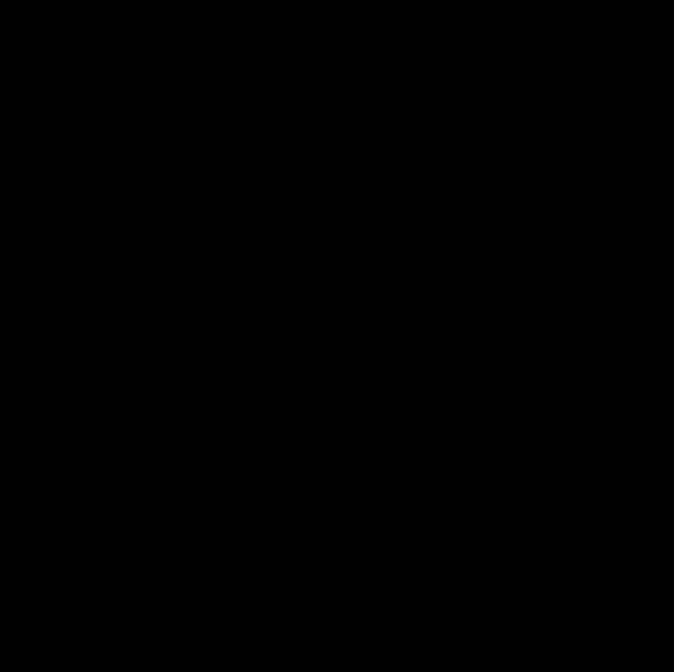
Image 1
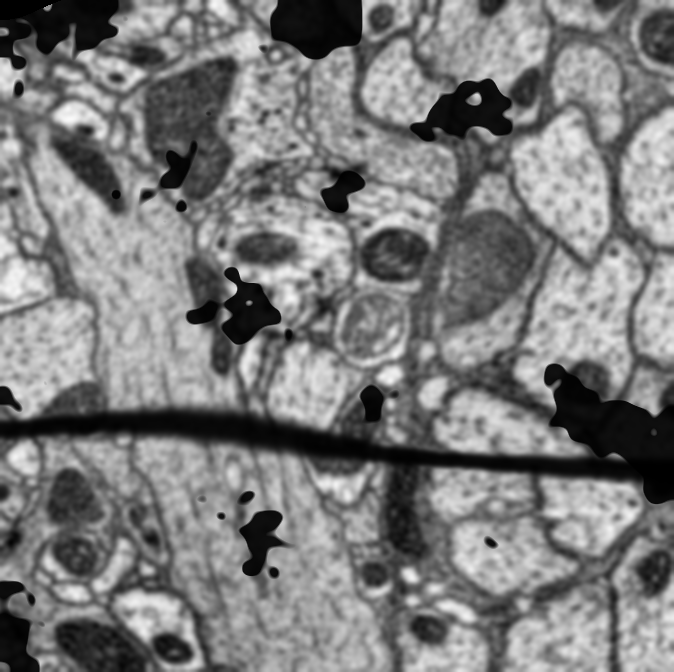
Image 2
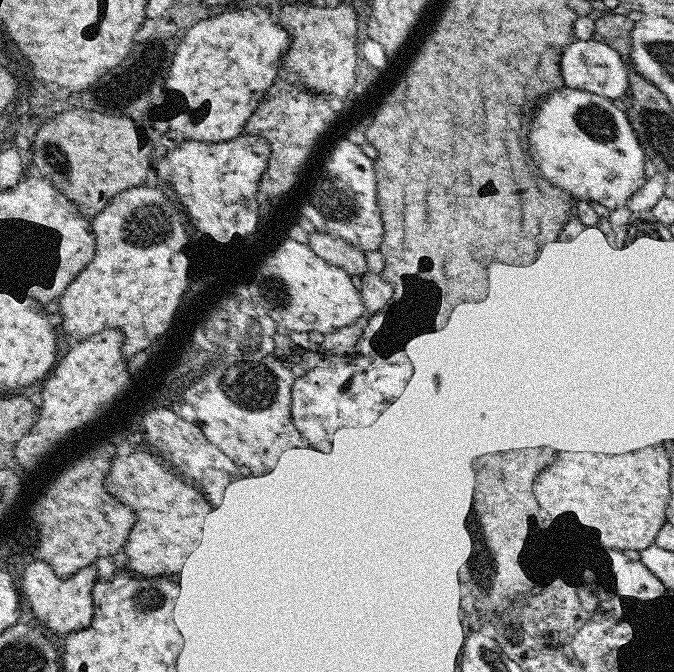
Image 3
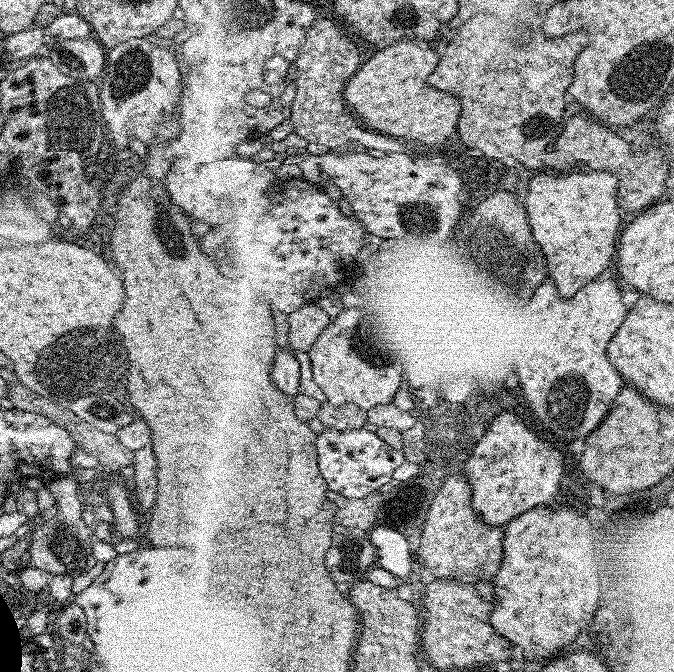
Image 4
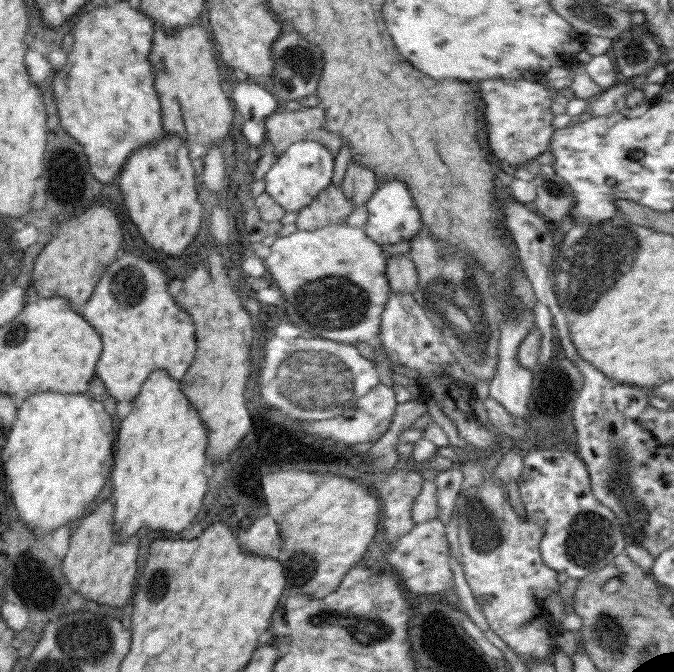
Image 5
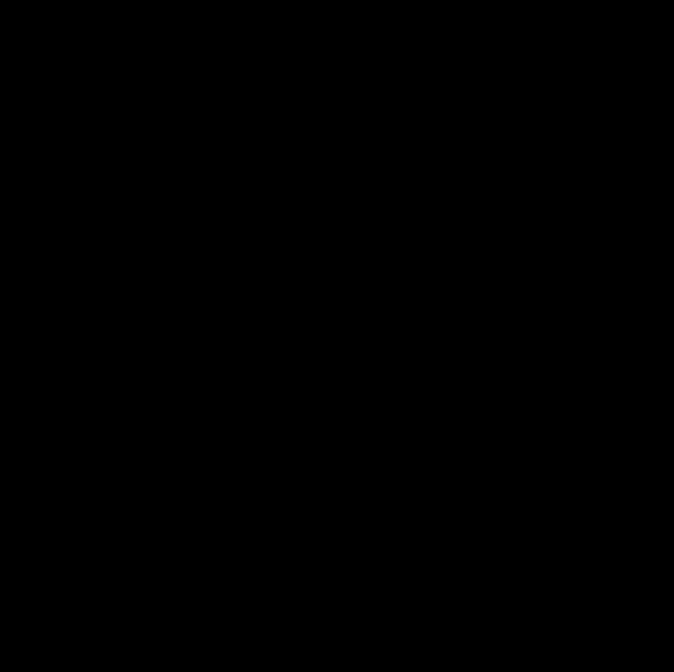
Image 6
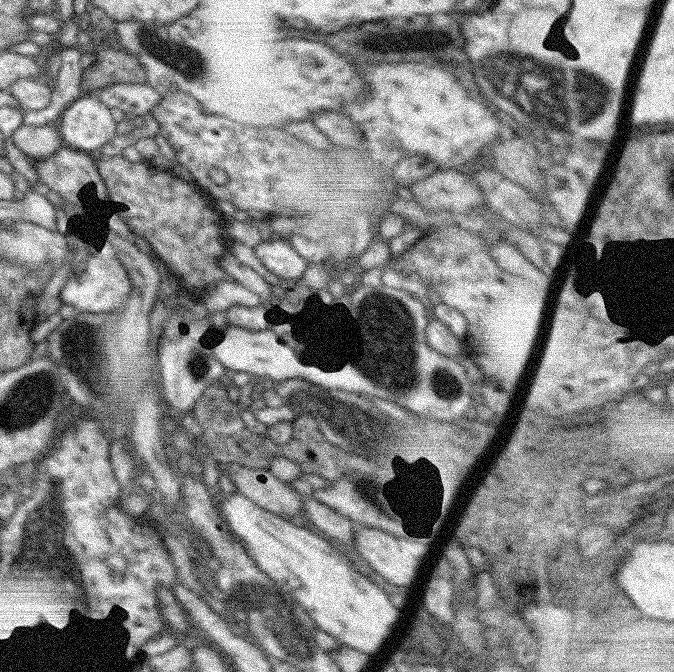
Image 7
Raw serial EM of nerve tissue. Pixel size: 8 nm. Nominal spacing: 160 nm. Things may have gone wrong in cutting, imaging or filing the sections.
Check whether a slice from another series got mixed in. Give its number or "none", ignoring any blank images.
7

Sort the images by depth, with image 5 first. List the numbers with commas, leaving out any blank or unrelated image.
5, 4, 3, 2

